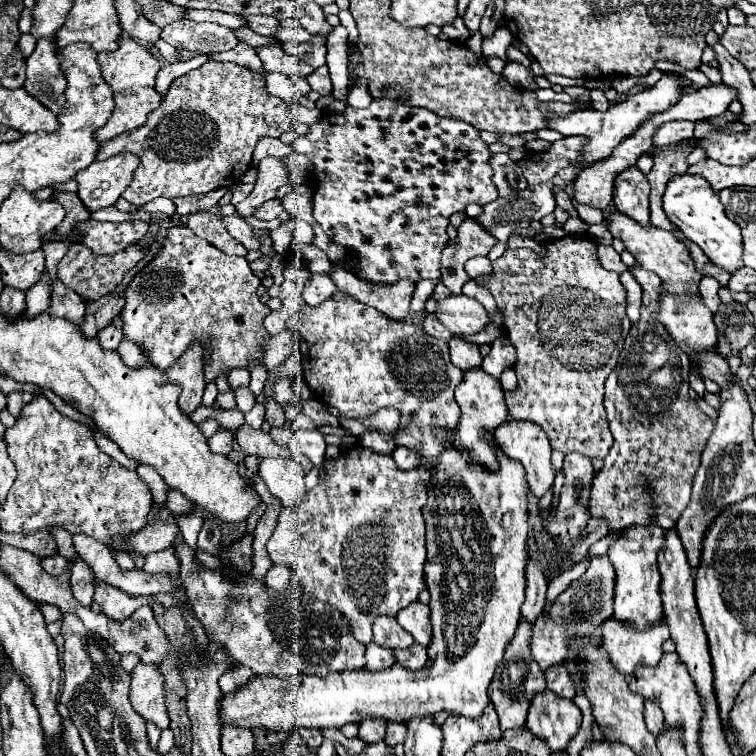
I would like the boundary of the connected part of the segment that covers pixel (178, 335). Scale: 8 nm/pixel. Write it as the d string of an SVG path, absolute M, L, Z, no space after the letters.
M173 226L167 230L163 246L155 258L133 276L121 294L125 300L119 314L123 322L123 334L127 340L139 344L147 352L151 364L161 370L173 366L173 362L191 344L201 344L203 352L207 354L203 366L205 382L215 382L219 376L229 374L233 368L249 368L251 364L263 366L265 342L271 338L271 334L263 328L263 320L271 310L267 304L261 304L259 296L255 294L259 284L261 280L249 268L247 258L227 256L207 240L195 236L191 228Z

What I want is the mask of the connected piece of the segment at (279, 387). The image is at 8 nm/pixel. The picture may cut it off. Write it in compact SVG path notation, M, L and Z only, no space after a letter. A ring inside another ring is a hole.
M279 380L275 386L273 386L273 392L275 392L275 400L279 404L287 404L291 402L291 386L289 386L289 380Z

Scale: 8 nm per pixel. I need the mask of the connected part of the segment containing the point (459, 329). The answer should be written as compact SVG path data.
M463 294L439 300L435 314L443 326L457 336L471 336L489 324L487 310L477 300Z

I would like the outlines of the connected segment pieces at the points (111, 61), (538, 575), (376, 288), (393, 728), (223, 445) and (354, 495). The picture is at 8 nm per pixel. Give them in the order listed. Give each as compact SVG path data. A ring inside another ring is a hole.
M119 36L119 48L101 52L97 60L113 92L123 92L133 86L155 86L155 76L161 68L159 60L129 36Z
M535 562L527 564L527 594L525 594L525 602L521 606L521 616L533 624L537 620L537 616L541 614L543 606L545 606L545 592L547 592L547 580L543 576L543 572L539 570L539 566Z
M341 262L331 264L329 278L337 284L337 288L349 296L353 296L357 302L369 304L371 308L379 310L383 316L389 316L391 320L405 320L409 314L409 302L413 296L413 282L411 280L399 280L397 284L375 284L357 278L353 272L347 272L341 268Z
M387 722L387 734L385 734L383 742L385 742L389 748L393 748L395 744L399 744L399 742L403 742L403 740L405 740L405 732L407 732L405 724Z
M219 428L209 440L209 448L211 448L211 452L215 452L215 454L229 454L231 452L231 444L233 444L233 434L231 434L231 430L227 430L227 428Z
M359 444L343 450L337 460L325 460L329 480L307 492L303 504L281 508L275 530L267 540L267 552L273 564L287 566L299 576L305 594L335 606L349 624L351 634L361 642L371 642L371 624L377 616L395 616L401 608L417 600L425 588L425 522L421 508L425 504L429 470L415 468L401 472L391 456L381 456Z

